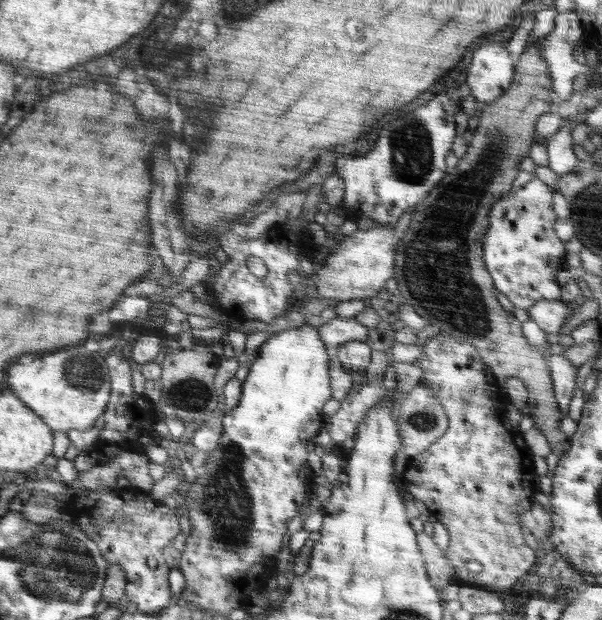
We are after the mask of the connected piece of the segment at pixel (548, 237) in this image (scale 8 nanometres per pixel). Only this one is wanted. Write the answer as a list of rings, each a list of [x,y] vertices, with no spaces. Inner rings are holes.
[[[539,178],[532,179],[526,185],[506,193],[493,204],[489,217],[489,229],[483,241],[483,264],[491,274],[495,288],[507,296],[515,306],[528,310],[541,300],[560,300],[561,286],[556,275],[566,266],[564,242],[555,234],[553,224],[557,215],[553,212],[553,193]]]

